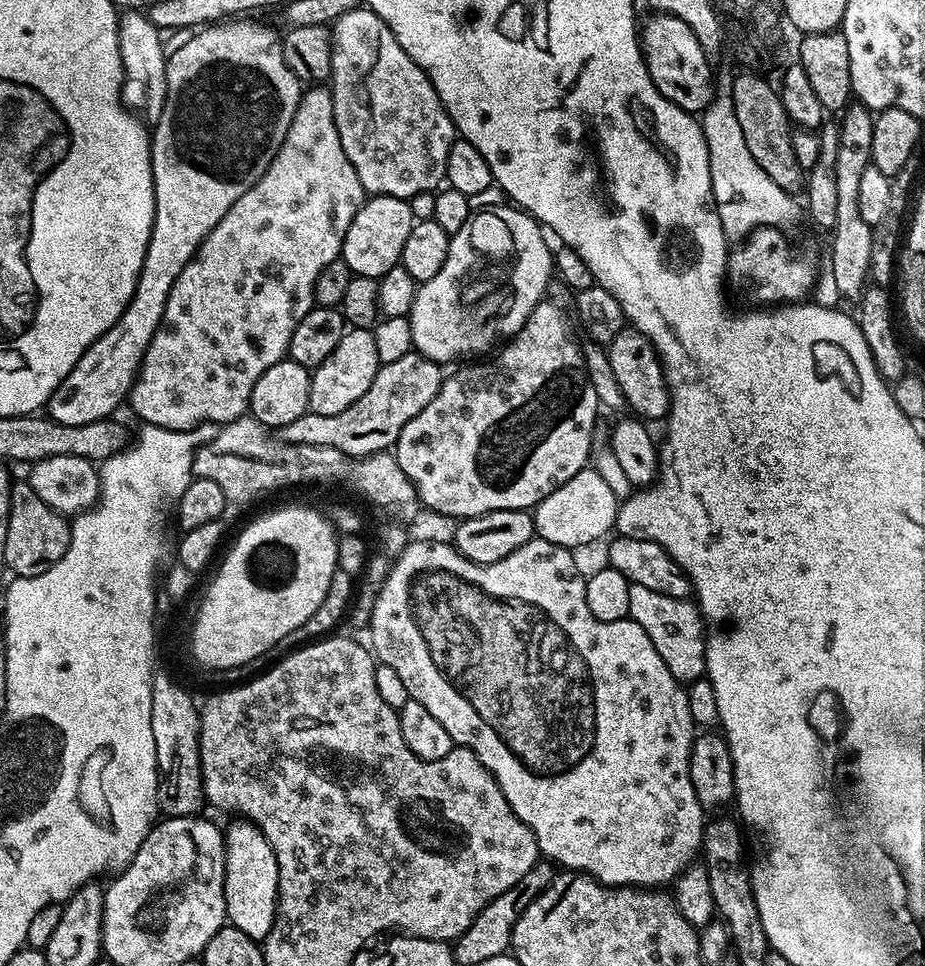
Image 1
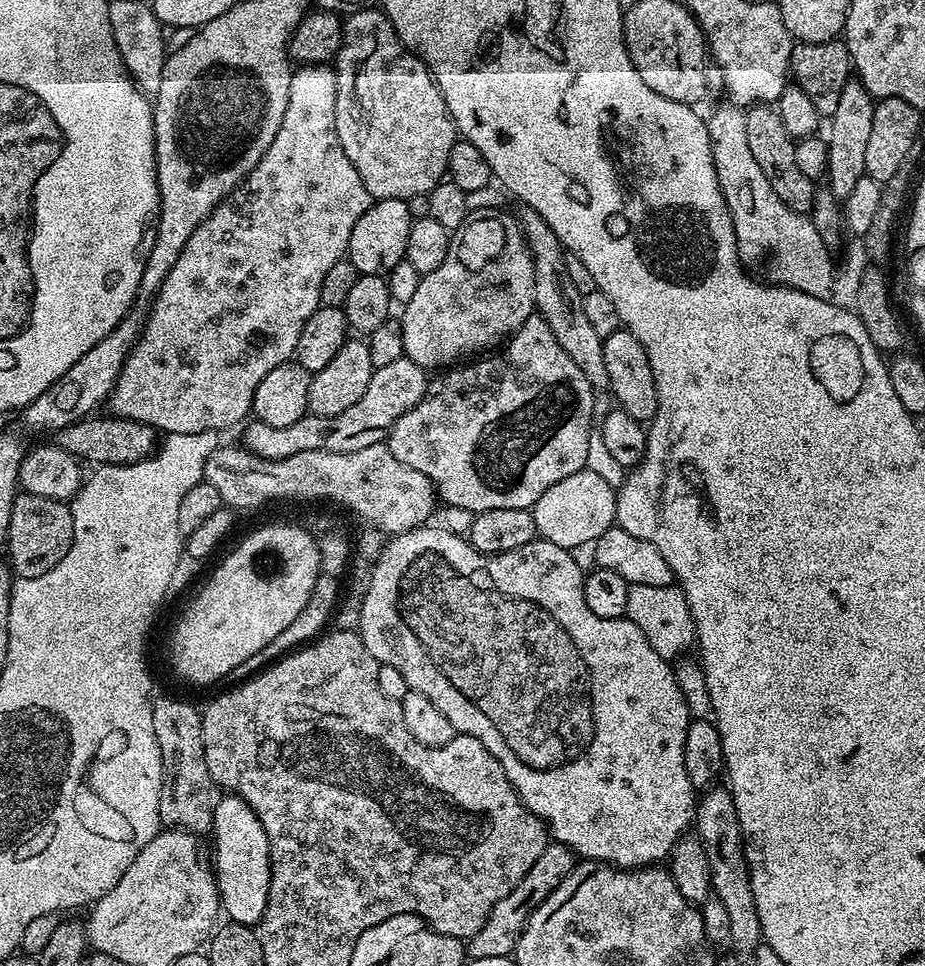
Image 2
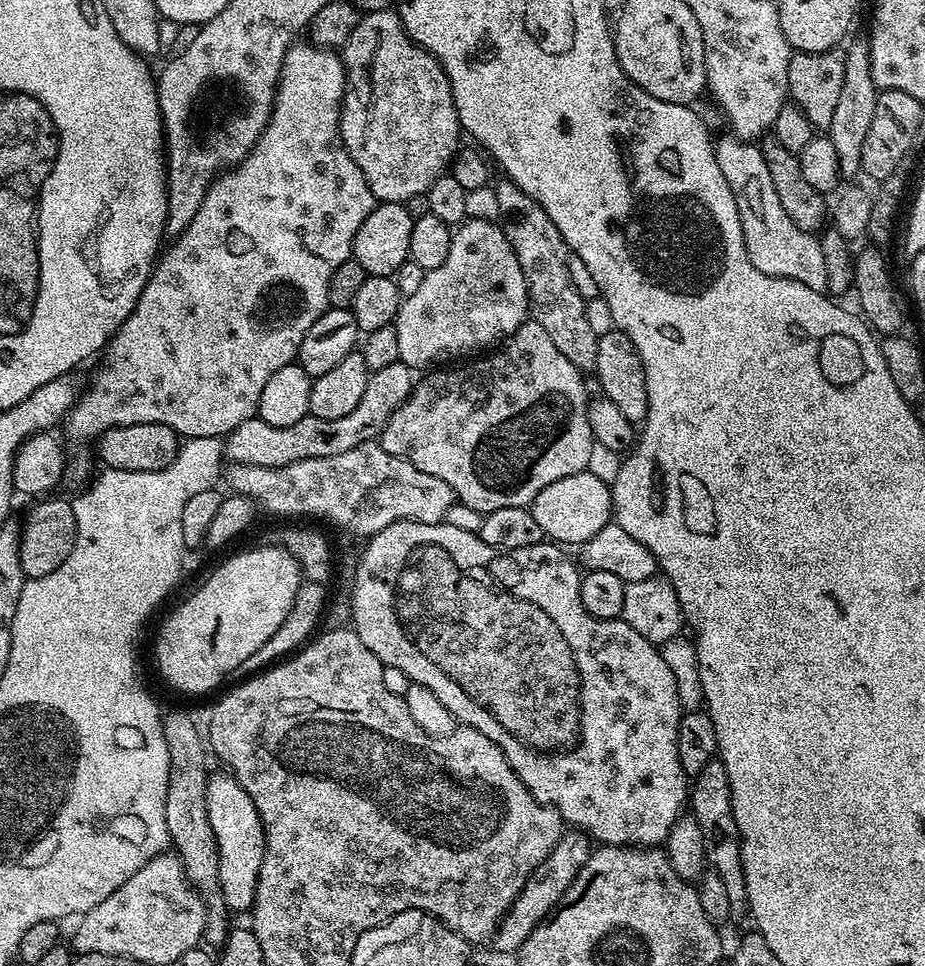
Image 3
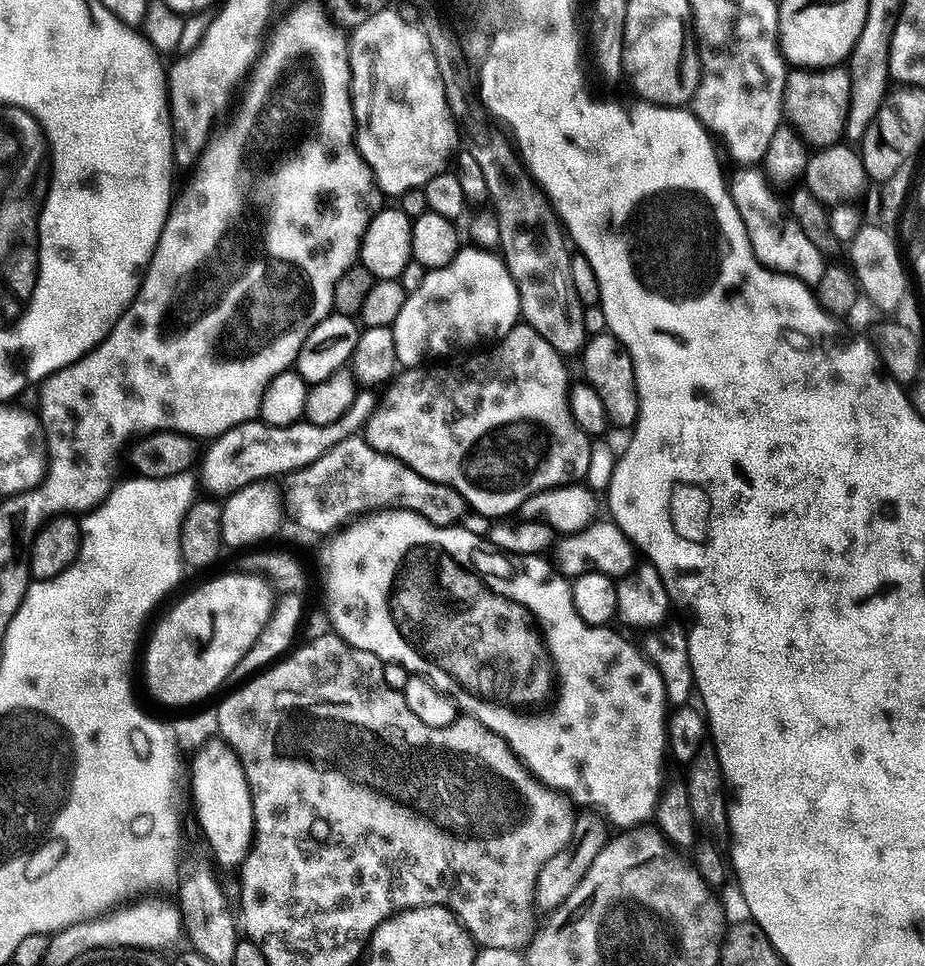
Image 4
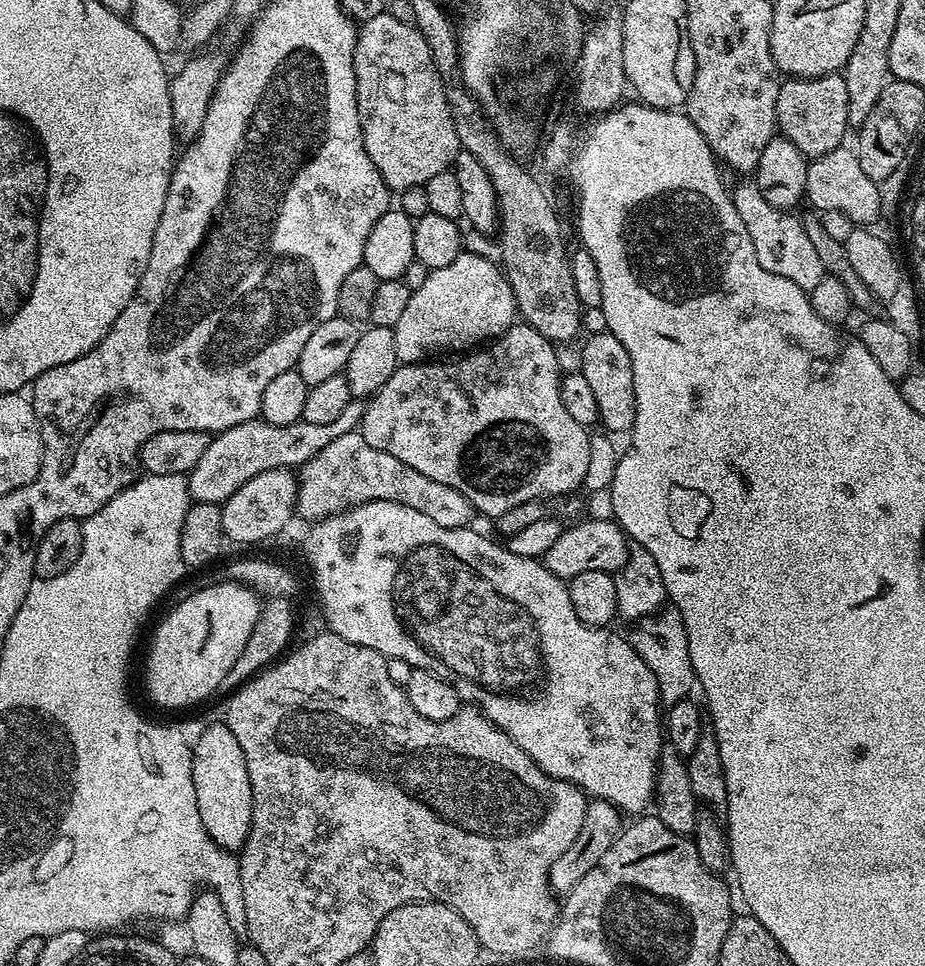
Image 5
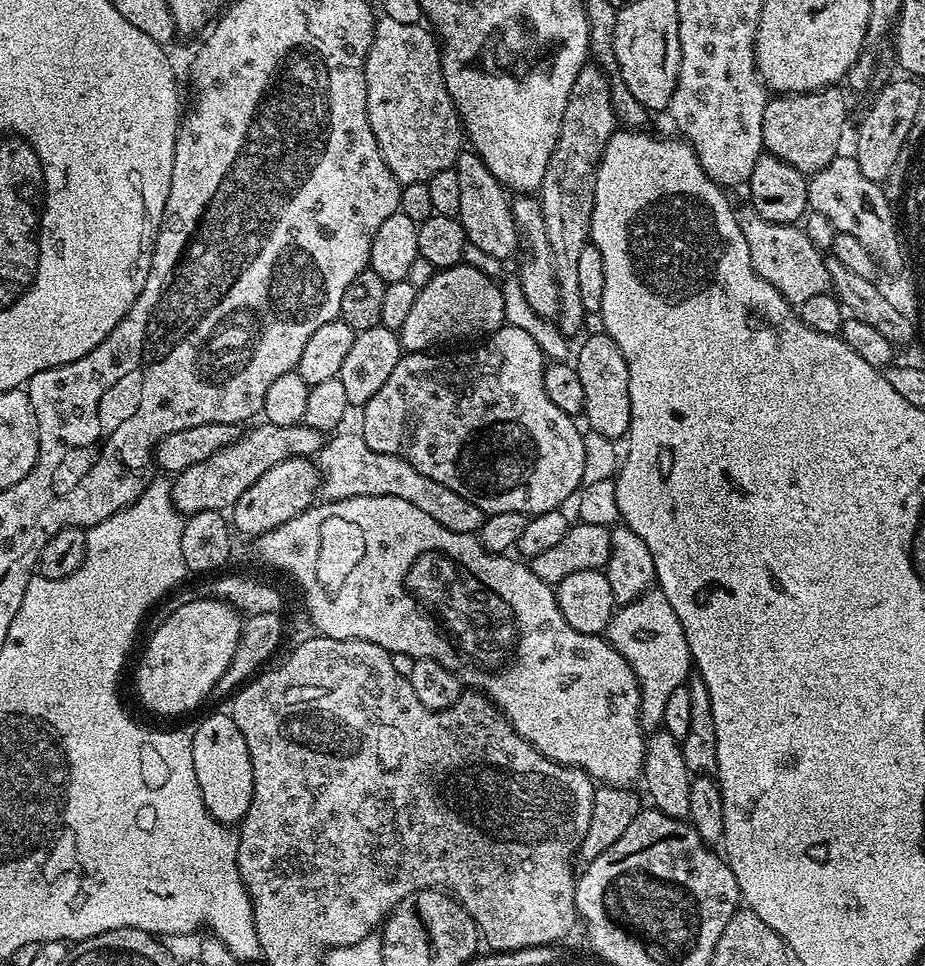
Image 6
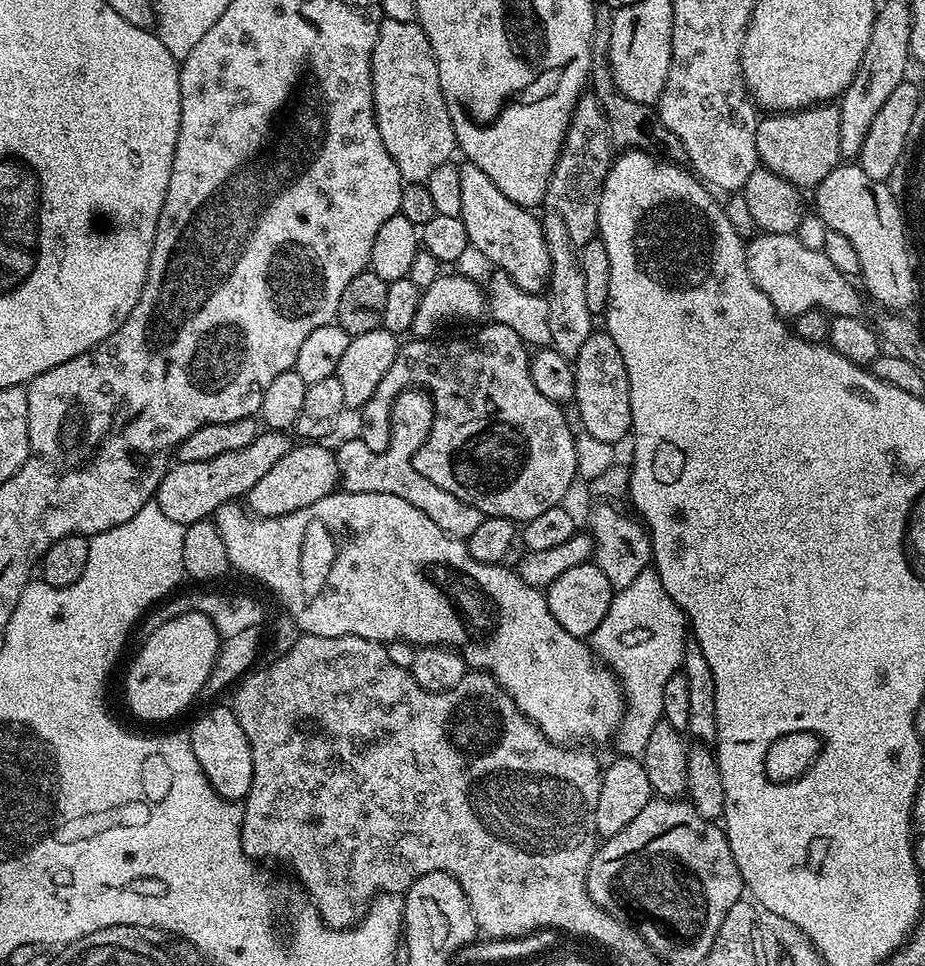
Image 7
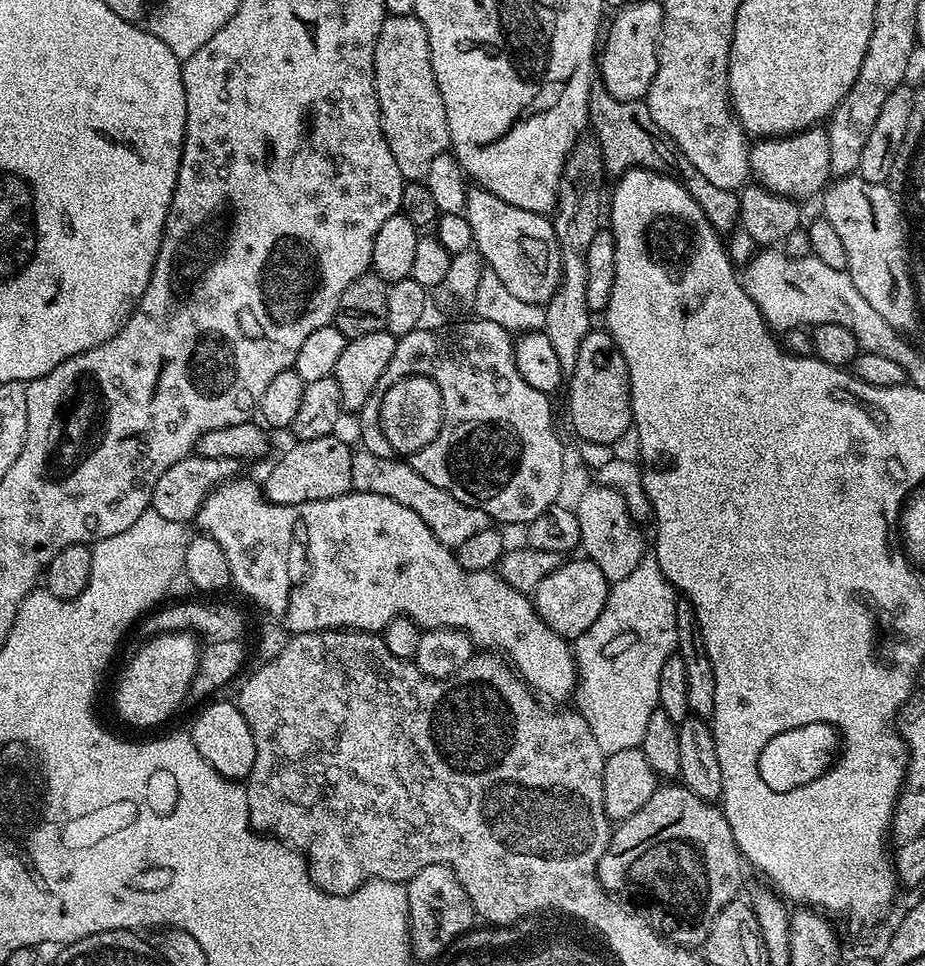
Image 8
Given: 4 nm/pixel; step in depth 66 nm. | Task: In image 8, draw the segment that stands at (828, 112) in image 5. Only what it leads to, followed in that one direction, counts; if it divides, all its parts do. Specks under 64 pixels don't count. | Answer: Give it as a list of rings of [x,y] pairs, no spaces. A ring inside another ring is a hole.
[[[813,126],[790,136],[760,138],[749,147],[748,171],[761,188],[797,202],[823,193],[830,183],[830,138],[823,127]]]

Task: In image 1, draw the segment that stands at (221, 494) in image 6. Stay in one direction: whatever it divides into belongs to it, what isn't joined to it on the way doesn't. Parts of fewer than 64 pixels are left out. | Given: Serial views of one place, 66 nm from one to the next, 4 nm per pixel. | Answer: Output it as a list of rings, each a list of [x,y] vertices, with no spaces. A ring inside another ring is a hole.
[[[413,350],[398,358],[398,362],[381,364],[374,374],[374,382],[370,382],[370,390],[366,390],[366,394],[362,394],[354,406],[346,406],[342,414],[306,411],[302,418],[294,418],[290,426],[279,429],[279,439],[285,444],[333,448],[357,458],[375,452],[387,452],[402,434],[402,426],[406,426],[410,418],[422,414],[422,410],[430,406],[444,377],[441,365]]]

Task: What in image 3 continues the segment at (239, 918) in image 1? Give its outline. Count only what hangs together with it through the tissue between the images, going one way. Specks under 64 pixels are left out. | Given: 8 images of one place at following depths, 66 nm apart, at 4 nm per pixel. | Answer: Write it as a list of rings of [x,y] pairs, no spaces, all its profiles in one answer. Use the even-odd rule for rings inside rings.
[[[213,771],[208,777],[206,786],[206,814],[210,818],[210,830],[214,830],[214,838],[218,842],[220,855],[220,889],[224,895],[226,906],[233,913],[247,913],[254,902],[258,874],[264,857],[264,827],[260,821],[254,802],[250,802],[250,794],[242,790],[242,786],[227,771]]]

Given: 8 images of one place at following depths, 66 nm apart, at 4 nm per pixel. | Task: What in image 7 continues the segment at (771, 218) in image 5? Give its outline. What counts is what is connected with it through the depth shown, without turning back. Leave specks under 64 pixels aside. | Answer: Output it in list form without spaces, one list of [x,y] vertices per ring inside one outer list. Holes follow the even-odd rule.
[[[760,232],[756,234],[756,237],[751,241],[750,239],[747,241],[746,247],[744,249],[744,265],[748,268],[748,273],[750,274],[750,278],[752,279],[752,284],[754,286],[758,286],[758,290],[762,290],[762,294],[766,294],[766,298],[770,298],[770,302],[774,306],[774,310],[780,313],[781,317],[784,318],[794,318],[798,314],[802,314],[806,310],[810,310],[811,308],[819,308],[821,312],[828,313],[829,317],[834,316],[854,316],[859,317],[860,313],[860,296],[861,293],[858,291],[856,293],[856,288],[851,279],[849,277],[842,275],[838,270],[834,270],[833,264],[830,262],[830,258],[826,258],[823,252],[819,252],[818,250],[809,250],[806,246],[802,246],[802,242],[798,242],[798,238],[796,235],[787,236],[786,234],[770,234],[769,232]]]

